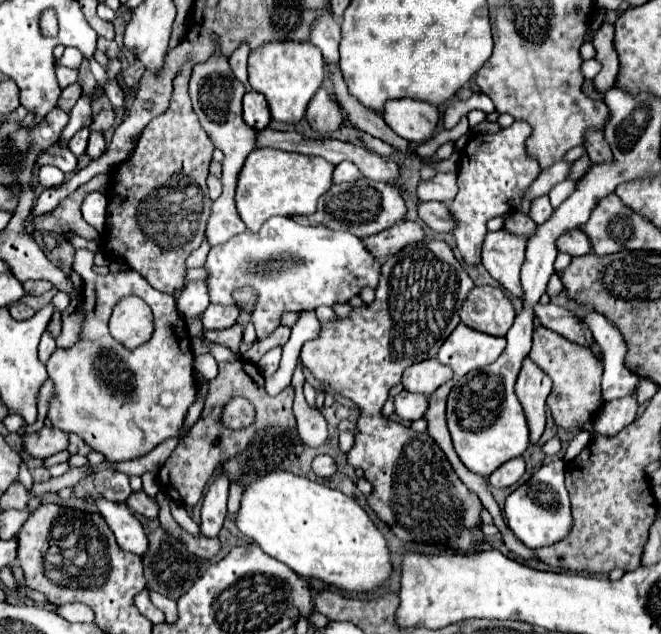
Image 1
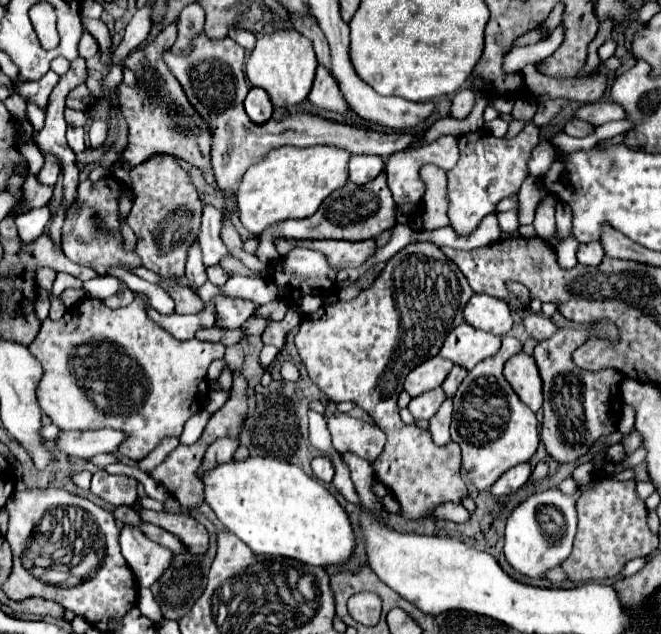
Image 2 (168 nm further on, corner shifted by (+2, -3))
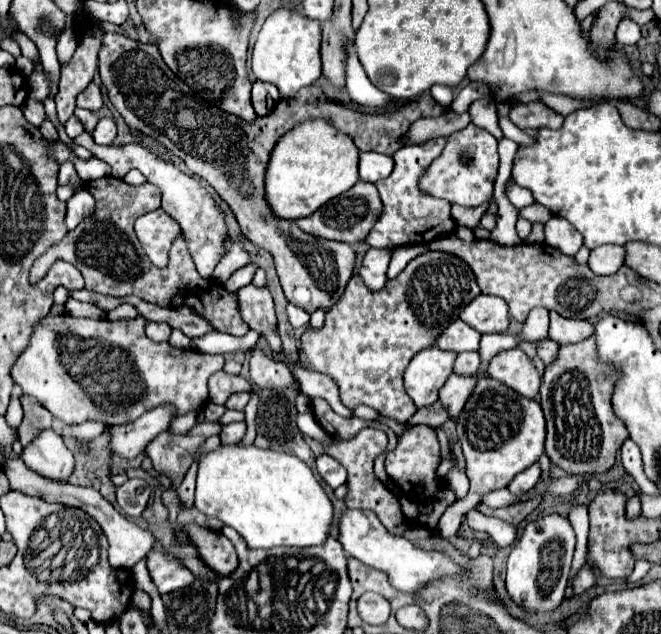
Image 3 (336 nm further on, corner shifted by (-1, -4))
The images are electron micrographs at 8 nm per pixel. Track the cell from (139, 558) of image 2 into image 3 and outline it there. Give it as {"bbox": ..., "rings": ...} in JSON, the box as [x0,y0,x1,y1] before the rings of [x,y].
{"bbox":[147,552,195,594],"rings":[[[149,552],[147,568],[149,568],[149,574],[161,594],[167,594],[167,592],[173,592],[179,588],[187,588],[195,582],[193,574],[187,568],[183,568],[181,564],[169,560],[167,554]]]}

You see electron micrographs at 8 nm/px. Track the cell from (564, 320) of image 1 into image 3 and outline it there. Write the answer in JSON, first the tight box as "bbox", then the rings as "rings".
{"bbox":[537,339,559,366],"rings":[[[550,339],[543,340],[537,344],[537,356],[543,360],[545,366],[551,364],[557,355],[559,345]]]}

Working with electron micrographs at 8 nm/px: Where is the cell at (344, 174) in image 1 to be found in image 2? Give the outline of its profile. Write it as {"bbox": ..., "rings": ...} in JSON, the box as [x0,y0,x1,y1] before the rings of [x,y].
{"bbox":[348,155,384,183],"rings":[[[352,155],[348,163],[348,179],[352,183],[368,183],[382,171],[384,161],[376,155]]]}

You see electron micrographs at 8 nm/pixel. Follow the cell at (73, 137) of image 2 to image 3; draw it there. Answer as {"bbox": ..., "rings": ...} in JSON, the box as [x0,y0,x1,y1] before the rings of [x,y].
{"bbox":[65,116,85,138],"rings":[[[71,116],[71,118],[67,120],[67,124],[65,124],[65,132],[67,132],[69,138],[77,138],[79,134],[85,132],[85,128],[83,128],[83,124],[79,122],[77,116]]]}

